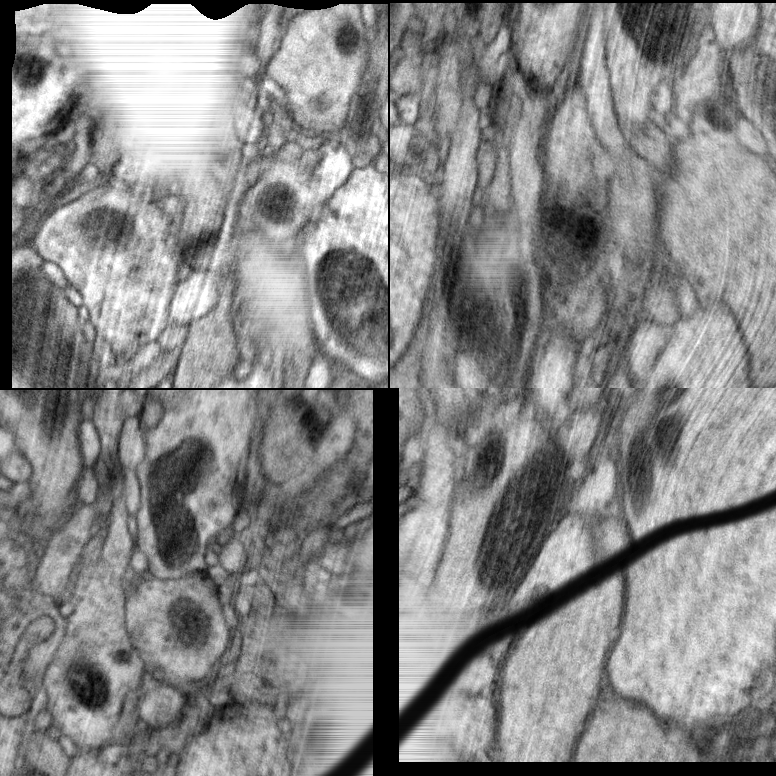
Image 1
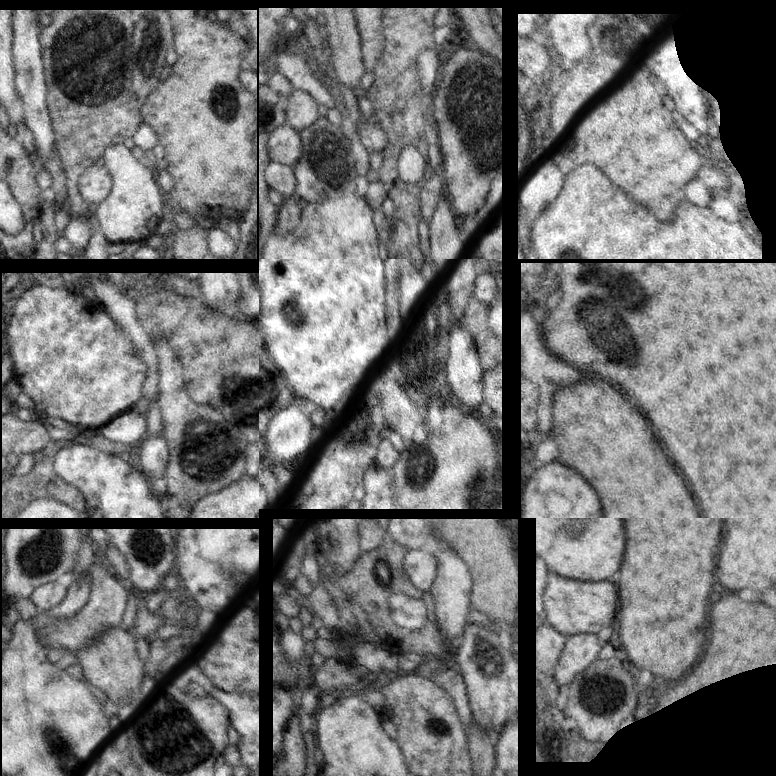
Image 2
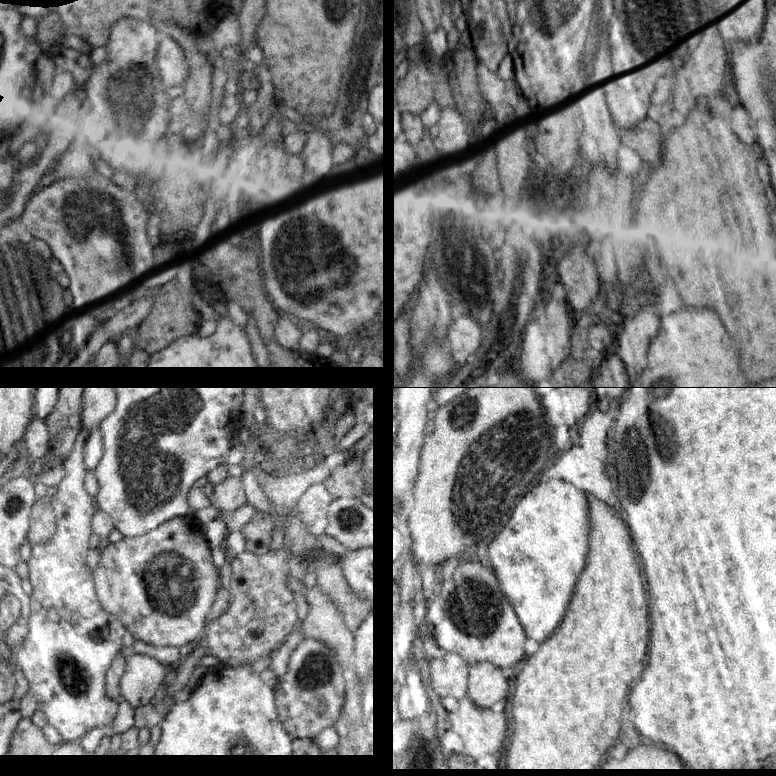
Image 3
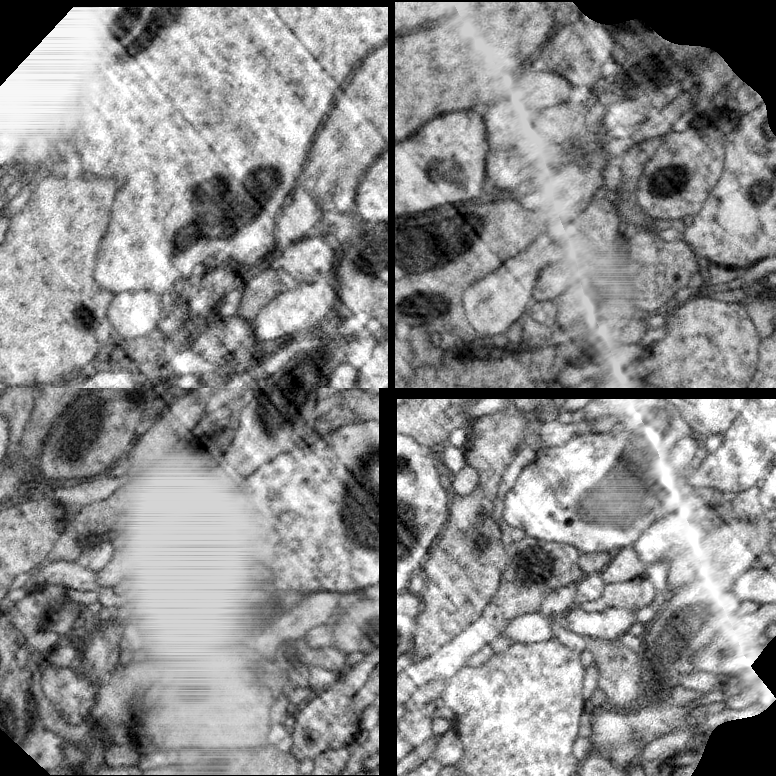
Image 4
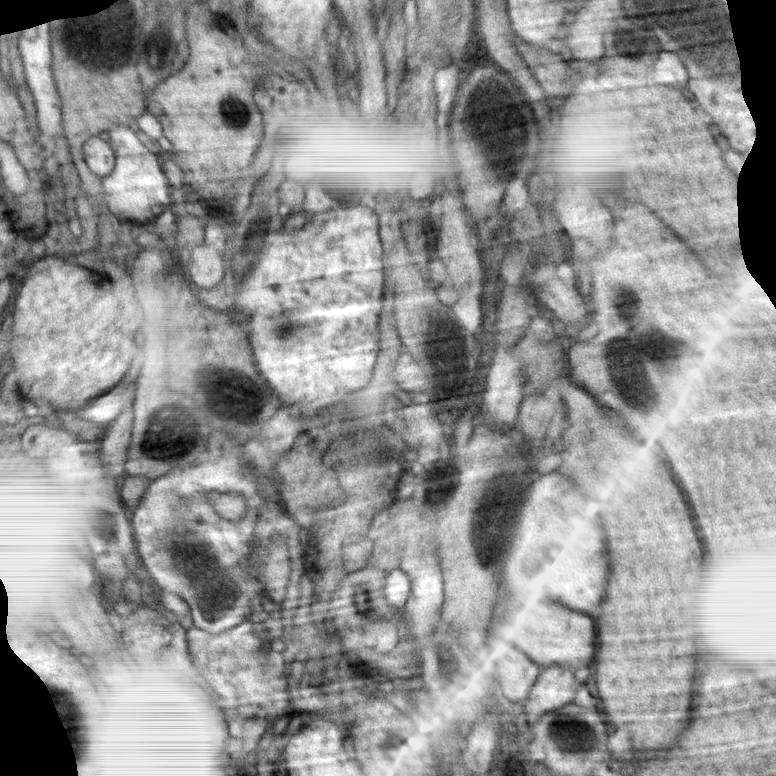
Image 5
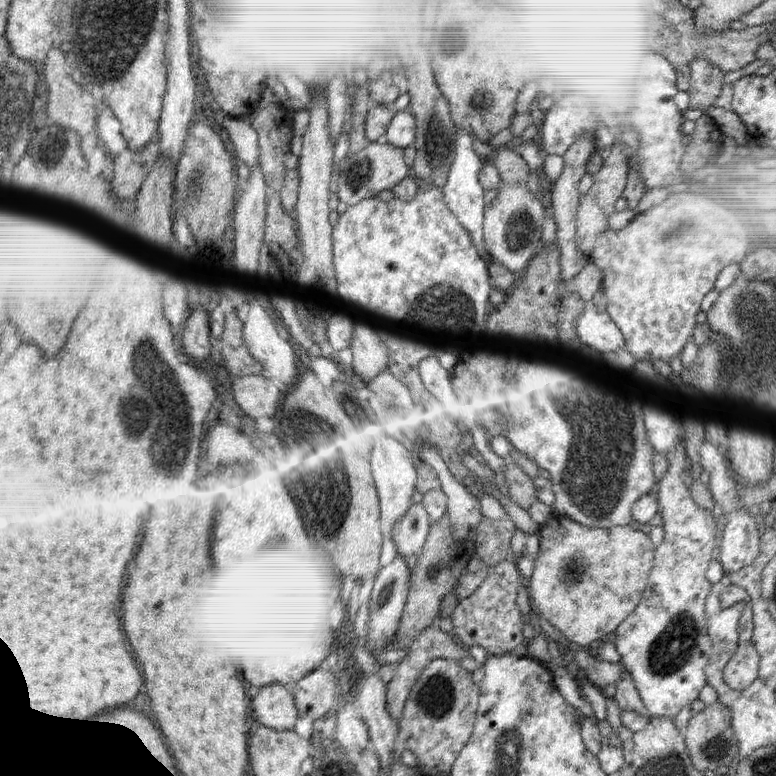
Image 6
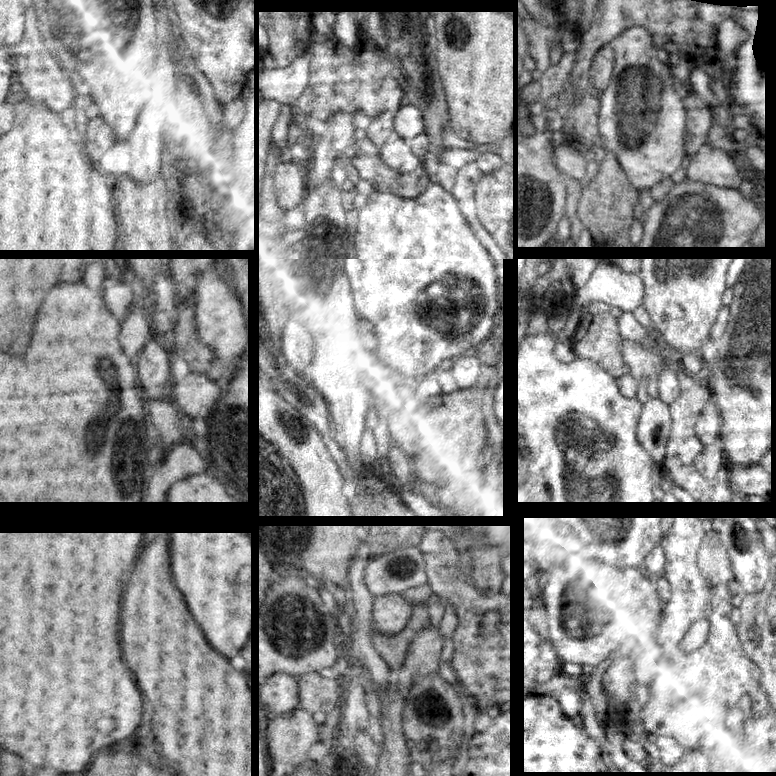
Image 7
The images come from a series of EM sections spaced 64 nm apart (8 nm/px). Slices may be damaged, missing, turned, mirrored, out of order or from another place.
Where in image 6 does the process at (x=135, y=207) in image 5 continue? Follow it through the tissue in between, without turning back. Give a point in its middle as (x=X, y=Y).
(x=572, y=117)

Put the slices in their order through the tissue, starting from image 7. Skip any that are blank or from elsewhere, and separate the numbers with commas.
7, 3, 1, 6, 4, 5, 2

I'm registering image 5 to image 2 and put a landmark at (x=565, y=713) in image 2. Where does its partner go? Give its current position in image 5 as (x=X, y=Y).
(x=532, y=748)

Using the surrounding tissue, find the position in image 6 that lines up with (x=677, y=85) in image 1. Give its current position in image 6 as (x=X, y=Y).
(x=89, y=111)

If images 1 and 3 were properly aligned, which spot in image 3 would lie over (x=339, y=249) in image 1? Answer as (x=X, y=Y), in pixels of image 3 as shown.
(x=298, y=217)

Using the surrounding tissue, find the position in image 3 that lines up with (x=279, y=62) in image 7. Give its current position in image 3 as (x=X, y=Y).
(x=497, y=67)

